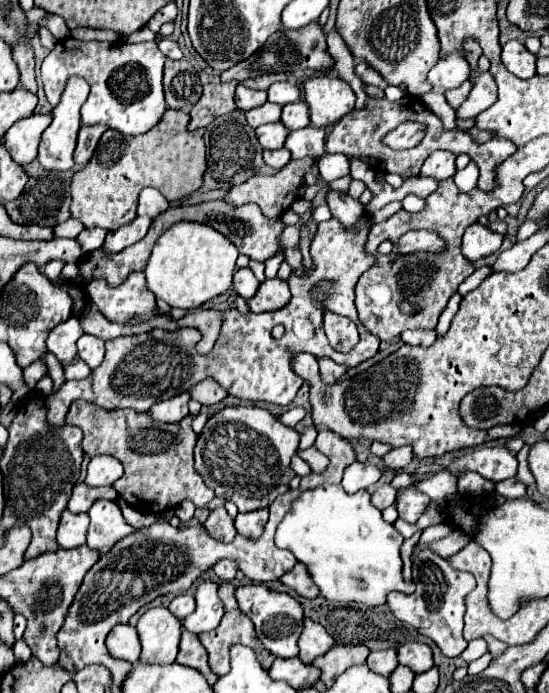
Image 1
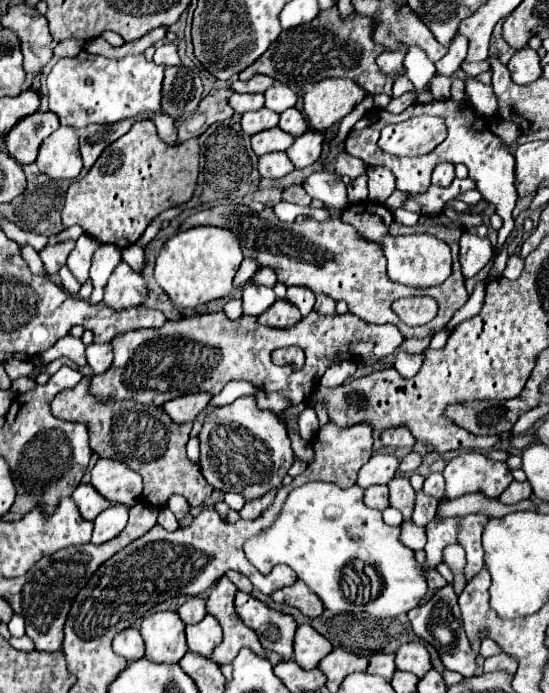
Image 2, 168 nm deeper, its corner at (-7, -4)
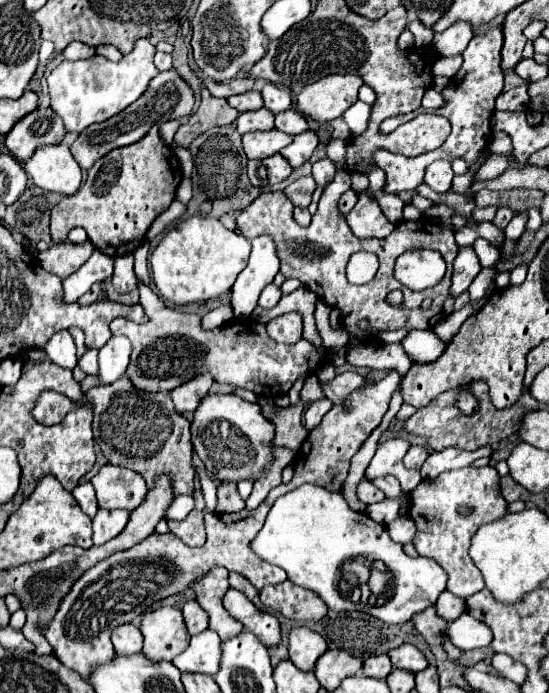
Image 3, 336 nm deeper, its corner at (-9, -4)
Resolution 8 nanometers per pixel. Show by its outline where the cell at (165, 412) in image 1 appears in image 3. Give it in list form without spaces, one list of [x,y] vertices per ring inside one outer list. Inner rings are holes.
[[[203,373],[199,377],[193,377],[191,381],[179,385],[177,389],[173,389],[171,397],[173,397],[177,413],[195,411],[197,405],[199,405],[199,401],[207,395],[211,383],[213,383],[213,377],[209,373]]]

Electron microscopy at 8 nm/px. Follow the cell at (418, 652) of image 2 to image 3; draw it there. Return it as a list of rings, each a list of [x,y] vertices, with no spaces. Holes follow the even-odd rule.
[[[405,643],[397,649],[391,649],[389,659],[391,659],[395,669],[407,669],[407,671],[413,671],[413,673],[427,667],[425,655],[415,645],[409,645],[409,643]]]

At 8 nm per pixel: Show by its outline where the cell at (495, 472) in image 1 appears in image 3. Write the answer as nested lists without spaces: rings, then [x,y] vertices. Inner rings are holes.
[[[489,465],[445,471],[437,479],[423,479],[409,493],[409,517],[417,527],[413,545],[421,557],[429,557],[445,569],[449,575],[447,589],[461,599],[467,599],[485,587],[481,571],[469,561],[467,553],[473,533],[481,525],[501,519],[505,513],[507,503],[499,491],[499,473]]]

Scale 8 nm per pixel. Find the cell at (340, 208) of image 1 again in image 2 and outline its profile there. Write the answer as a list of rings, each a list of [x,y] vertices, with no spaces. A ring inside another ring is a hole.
[[[329,171],[313,173],[303,183],[303,189],[307,191],[307,195],[311,199],[319,199],[319,201],[323,201],[325,207],[331,207],[337,211],[343,211],[349,203],[345,183],[339,179],[337,173],[329,173]]]

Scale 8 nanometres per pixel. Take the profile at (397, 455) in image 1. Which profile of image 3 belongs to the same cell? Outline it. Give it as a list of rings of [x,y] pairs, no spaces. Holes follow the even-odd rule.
[[[413,445],[413,447],[407,451],[403,463],[405,463],[405,467],[409,467],[409,469],[421,469],[421,465],[423,465],[425,459],[427,459],[427,455],[429,455],[429,453],[427,453],[423,447]]]

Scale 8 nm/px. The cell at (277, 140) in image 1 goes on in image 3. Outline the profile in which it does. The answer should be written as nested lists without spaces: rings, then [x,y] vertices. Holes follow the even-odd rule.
[[[277,129],[271,131],[255,131],[243,135],[243,151],[247,159],[265,159],[269,155],[279,153],[293,141],[291,135],[279,133]]]

